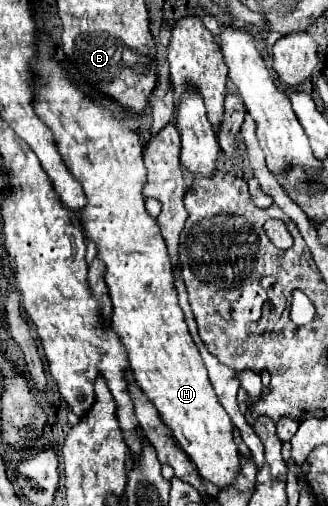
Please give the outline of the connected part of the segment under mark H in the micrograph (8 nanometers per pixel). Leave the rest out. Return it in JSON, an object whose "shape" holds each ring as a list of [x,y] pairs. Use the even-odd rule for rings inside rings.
{"shape":[[[38,34],[38,60],[36,68],[40,72],[40,80],[36,86],[36,102],[34,110],[40,120],[54,132],[60,156],[64,158],[68,170],[76,176],[82,184],[84,194],[88,198],[86,208],[80,212],[80,226],[98,244],[98,258],[106,264],[104,280],[110,288],[112,296],[112,328],[120,334],[122,344],[128,348],[130,368],[136,378],[136,384],[148,396],[148,400],[156,406],[164,424],[172,430],[174,440],[178,446],[188,454],[188,458],[196,464],[198,474],[212,482],[218,490],[228,488],[234,484],[240,472],[240,452],[234,444],[232,432],[234,424],[222,404],[216,398],[216,392],[208,380],[208,372],[200,358],[200,352],[188,332],[184,312],[178,304],[178,294],[174,288],[172,264],[168,260],[166,242],[160,236],[160,228],[156,220],[144,208],[144,194],[142,188],[146,184],[146,168],[142,162],[142,144],[140,138],[132,132],[132,128],[124,122],[114,118],[106,108],[92,102],[82,94],[76,82],[70,78],[66,70],[58,62],[52,60],[52,42],[46,34]]]}

